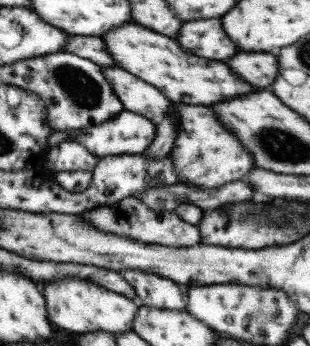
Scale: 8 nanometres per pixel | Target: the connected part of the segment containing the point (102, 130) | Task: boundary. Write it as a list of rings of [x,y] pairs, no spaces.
[[[123,109],[119,114],[106,120],[103,124],[99,124],[99,126],[87,126],[87,128],[78,129],[75,140],[73,137],[66,138],[66,140],[77,141],[79,144],[85,142],[83,147],[97,158],[121,154],[142,154],[157,134],[156,125],[157,122],[152,119],[143,118],[140,114]]]

